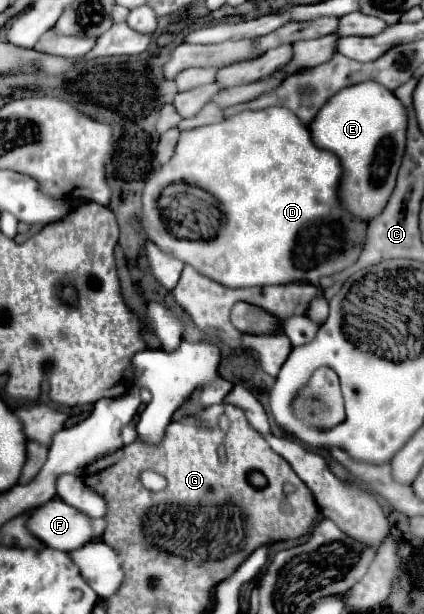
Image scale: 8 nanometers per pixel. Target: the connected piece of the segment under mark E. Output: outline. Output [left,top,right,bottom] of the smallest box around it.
[310,81,408,221]

